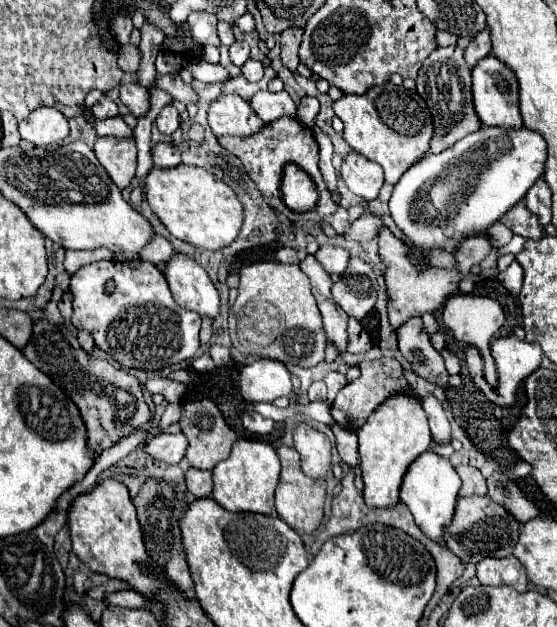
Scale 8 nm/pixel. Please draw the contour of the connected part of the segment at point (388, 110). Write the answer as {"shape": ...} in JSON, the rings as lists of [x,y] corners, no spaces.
{"shape":[[[388,81],[368,89],[364,95],[344,93],[332,103],[332,109],[344,123],[344,141],[360,155],[376,161],[384,169],[386,183],[396,185],[402,173],[428,151],[428,139],[432,139],[432,115],[424,99],[404,85]]]}

